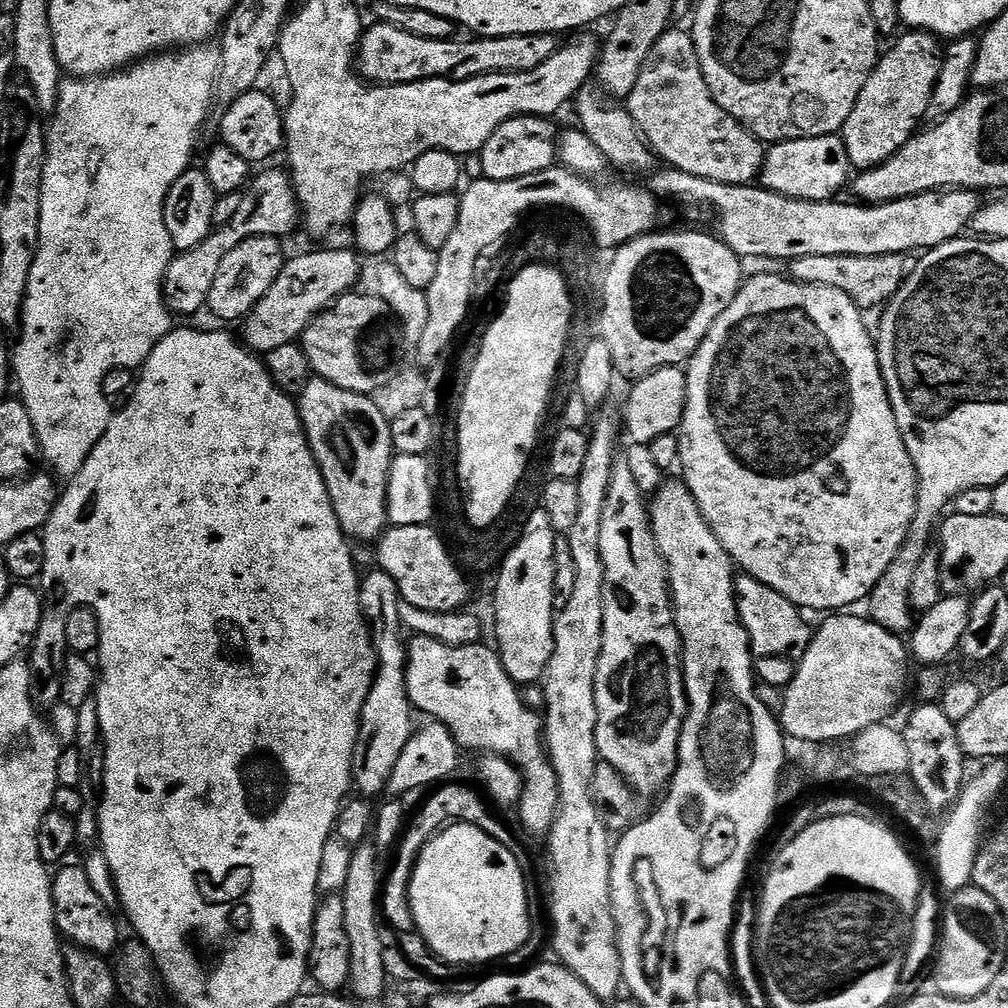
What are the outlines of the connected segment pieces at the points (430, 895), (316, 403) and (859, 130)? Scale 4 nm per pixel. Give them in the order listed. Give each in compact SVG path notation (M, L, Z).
M452 822L429 839L420 850L408 886L415 931L435 955L449 964L485 966L491 960L512 956L532 940L534 917L528 913L528 884L518 858L490 834L467 822Z
M319 378L305 379L299 392L304 436L326 482L340 529L353 541L375 541L388 524L388 471L394 455L389 417L371 395L342 390Z
M908 30L905 33L904 37L901 35L895 41L897 44L889 52L887 49L877 60L876 69L872 71L870 78L866 78L866 86L862 86L862 94L858 94L858 102L854 102L854 110L850 110L850 118L846 118L844 123L842 139L846 146L849 165L853 169L877 168L882 162L898 154L898 150L902 150L902 146L906 146L906 142L917 135L921 127L919 124L925 123L930 106L930 94L934 90L934 82L938 82L942 44L930 32Z

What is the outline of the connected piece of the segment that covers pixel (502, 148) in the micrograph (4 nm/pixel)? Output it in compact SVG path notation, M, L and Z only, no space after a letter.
M515 116L502 122L479 152L480 168L485 180L513 180L553 167L558 160L558 131L551 119L542 116Z

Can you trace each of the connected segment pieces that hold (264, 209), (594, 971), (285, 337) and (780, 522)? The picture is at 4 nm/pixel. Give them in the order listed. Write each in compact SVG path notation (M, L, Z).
M272 168L269 172L262 173L261 176L253 175L250 183L243 189L243 193L242 206L238 206L238 214L234 214L234 218L230 218L230 222L226 222L226 226L216 228L198 246L173 255L170 266L164 275L163 295L169 312L177 317L192 316L195 312L203 313L205 311L208 303L208 291L214 282L214 274L218 274L218 266L222 262L222 258L226 258L226 254L230 254L230 250L234 250L234 246L242 246L242 242L255 236L285 238L284 236L290 235L295 228L298 228L296 193L292 191L292 181L287 171L279 172L278 169Z
M612 416L595 417L588 437L588 453L578 486L578 518L570 526L567 538L570 542L570 554L574 554L574 594L566 602L566 610L556 612L554 616L554 650L550 662L544 671L544 712L542 711L542 735L548 753L548 761L554 766L558 778L560 801L556 807L556 817L550 825L546 837L548 843L548 892L552 895L552 924L550 940L556 947L555 959L571 970L599 1000L612 1002L617 999L622 988L624 971L620 965L620 947L616 945L616 923L612 917L612 887L610 870L612 869L613 841L608 827L602 822L594 806L590 782L594 780L594 766L598 762L596 755L596 671L598 654L602 650L602 590L604 589L604 571L598 550L598 530L602 528L602 506L606 500L606 490L610 484L612 467L616 464L616 447L622 440L622 424Z
M336 248L333 252L308 252L293 260L291 257L278 278L274 278L274 286L266 290L263 298L244 317L244 347L257 354L266 354L277 346L297 343L313 318L355 289L352 287L360 276L360 261L355 251L347 252L344 248Z
M756 276L753 280L751 277L745 279L744 283L740 285L740 292L734 298L734 302L730 302L730 306L726 306L726 310L722 310L718 322L714 322L714 326L710 326L710 334L706 334L706 338L701 342L698 350L686 364L686 375L688 378L686 382L686 406L684 407L684 417L680 419L680 427L678 429L678 437L680 436L680 464L684 467L682 479L688 485L694 502L698 502L698 510L702 514L702 518L706 518L714 538L718 538L718 542L722 542L722 546L726 550L728 557L732 559L733 565L743 575L758 578L758 582L770 586L770 590L778 590L778 594L782 594L782 598L786 598L791 604L795 604L801 610L813 608L816 612L824 612L823 614L832 614L837 610L848 610L851 609L848 608L851 604L856 604L859 600L860 603L867 601L868 596L878 582L878 578L882 578L882 574L886 574L886 566L890 566L890 562L894 562L894 554L898 554L902 542L908 537L912 519L916 516L916 467L906 450L906 442L902 442L902 434L898 430L898 422L894 418L894 410L890 406L890 398L882 378L882 370L878 362L878 354L876 353L876 342L873 333L868 333L868 328L864 325L864 316L865 313L861 308L846 294L842 294L842 290L834 290L830 286L797 284L791 278L783 280L780 276Z

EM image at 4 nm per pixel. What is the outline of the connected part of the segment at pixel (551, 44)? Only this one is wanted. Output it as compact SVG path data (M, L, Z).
M376 22L373 25L373 28L363 29L354 68L365 81L376 86L417 84L437 78L478 78L495 72L529 72L542 66L542 62L556 53L558 47L557 37L551 32L468 38L472 40L435 40L406 34L406 30L393 24Z

